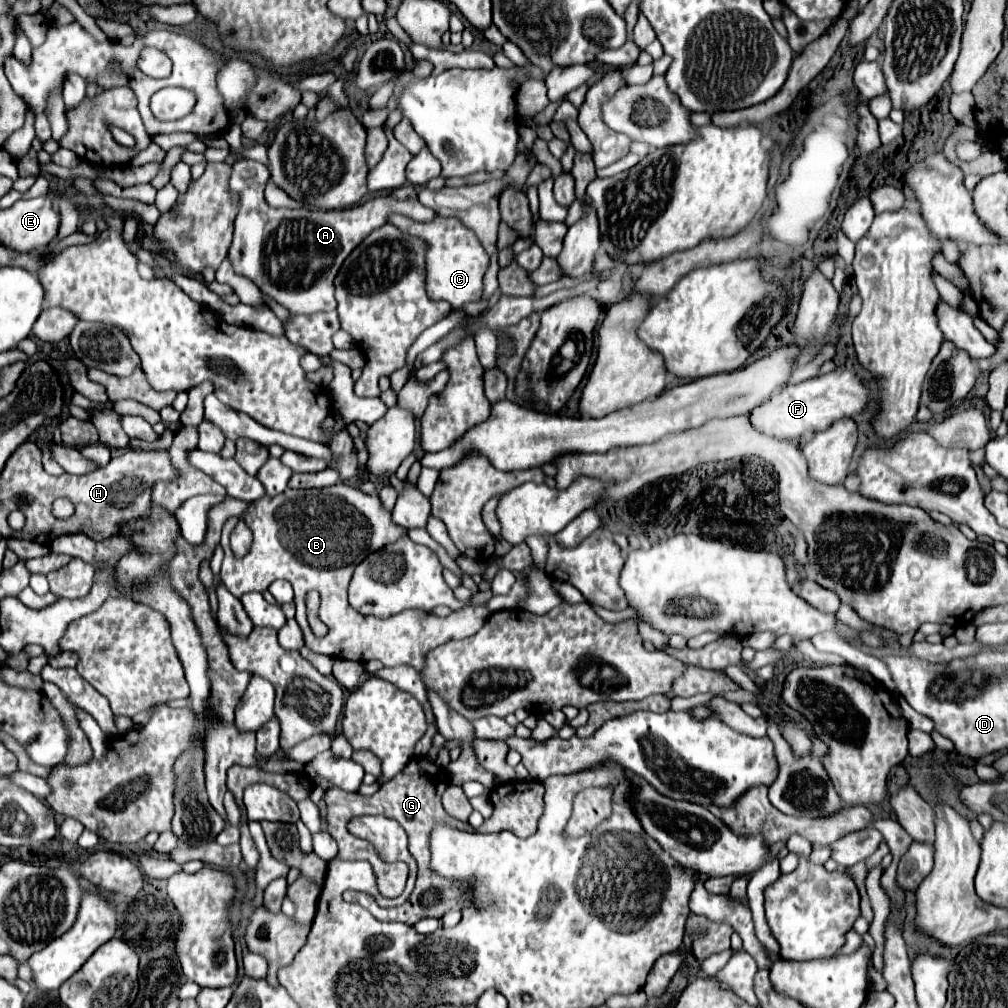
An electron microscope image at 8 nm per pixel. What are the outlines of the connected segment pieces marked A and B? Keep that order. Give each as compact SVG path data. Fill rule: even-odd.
M243 159L233 165L231 177L229 177L229 193L237 193L239 197L239 211L237 211L237 233L233 233L233 243L229 249L229 257L233 261L235 273L245 275L251 279L265 295L273 297L277 303L287 307L295 315L309 315L317 311L333 311L337 307L333 297L333 279L339 271L345 257L375 229L389 223L389 217L399 213L413 221L431 221L437 213L425 205L417 197L413 199L395 199L391 195L387 197L375 197L361 205L341 209L341 211L311 211L311 209L275 209L269 207L265 201L264 190L270 179L269 169L253 159Z
M191 451L191 465L213 477L219 485L227 489L229 497L243 499L253 503L243 521L253 533L251 549L245 557L235 557L229 545L229 535L237 525L237 517L227 519L223 525L221 547L225 551L221 565L221 581L235 595L241 597L249 591L263 591L275 579L285 579L293 585L295 619L303 631L305 645L323 655L341 657L365 663L365 653L369 651L369 661L377 659L385 667L409 665L421 677L427 665L427 653L451 639L465 639L481 629L489 611L485 607L465 607L453 611L449 617L439 617L435 613L407 609L403 613L391 615L387 619L377 619L371 615L363 615L351 609L347 601L347 589L355 571L355 565L385 547L391 541L397 541L407 529L395 525L391 521L391 513L387 513L377 495L367 495L357 487L337 483L333 487L323 489L287 489L281 495L269 497L257 477L245 473L235 459L223 459L215 453ZM261 497L261 499L259 499ZM259 499L259 501L257 501ZM309 589L317 589L321 593L319 619L329 627L329 633L319 639L311 633L309 623L305 619L305 593Z

